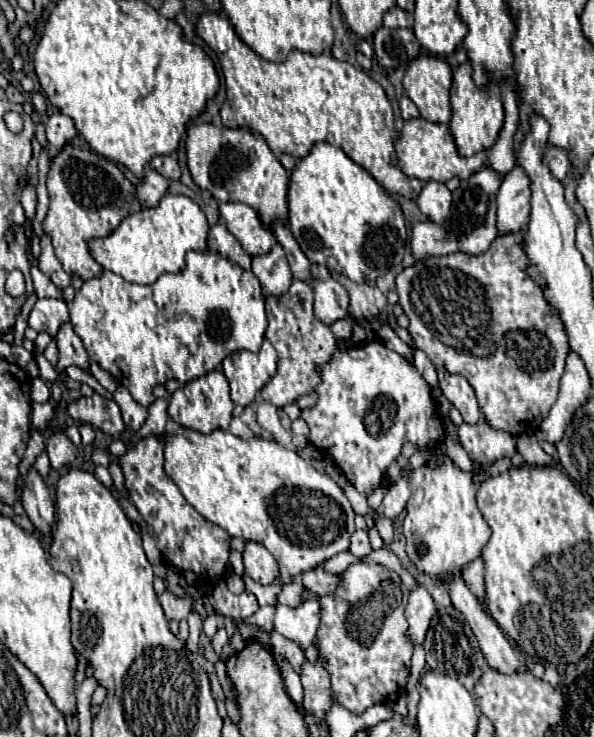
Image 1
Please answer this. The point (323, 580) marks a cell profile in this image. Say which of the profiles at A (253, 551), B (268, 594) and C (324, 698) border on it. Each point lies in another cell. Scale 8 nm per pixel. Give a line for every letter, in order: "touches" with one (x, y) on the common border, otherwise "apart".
A: apart
B: apart
C: apart

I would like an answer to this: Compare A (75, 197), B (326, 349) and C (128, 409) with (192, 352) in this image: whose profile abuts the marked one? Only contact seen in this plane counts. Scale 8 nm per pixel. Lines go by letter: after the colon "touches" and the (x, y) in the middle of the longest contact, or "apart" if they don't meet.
A: touches (93, 276)
B: touches (266, 316)
C: touches (132, 396)

